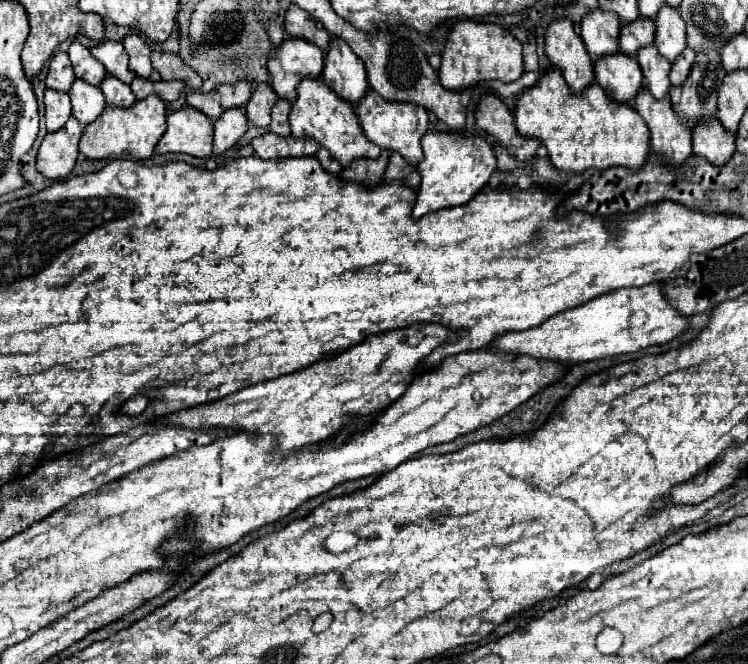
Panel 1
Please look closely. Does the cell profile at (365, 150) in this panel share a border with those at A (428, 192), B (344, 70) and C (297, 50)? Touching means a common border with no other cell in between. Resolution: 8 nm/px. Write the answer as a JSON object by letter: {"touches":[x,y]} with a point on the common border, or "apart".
{"A":"apart","B":{"touches":[335,93]},"C":{"touches":[300,82]}}

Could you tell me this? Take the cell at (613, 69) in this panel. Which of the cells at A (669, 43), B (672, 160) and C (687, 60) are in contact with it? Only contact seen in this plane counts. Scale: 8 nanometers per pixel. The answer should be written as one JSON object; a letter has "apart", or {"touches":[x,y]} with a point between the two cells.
{"A":"apart","B":{"touches":[638,94]},"C":"apart"}

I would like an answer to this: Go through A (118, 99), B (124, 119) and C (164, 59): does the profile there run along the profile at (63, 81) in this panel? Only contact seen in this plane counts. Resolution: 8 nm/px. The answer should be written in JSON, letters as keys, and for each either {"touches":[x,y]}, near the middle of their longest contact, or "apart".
{"A":"apart","B":"apart","C":"apart"}

